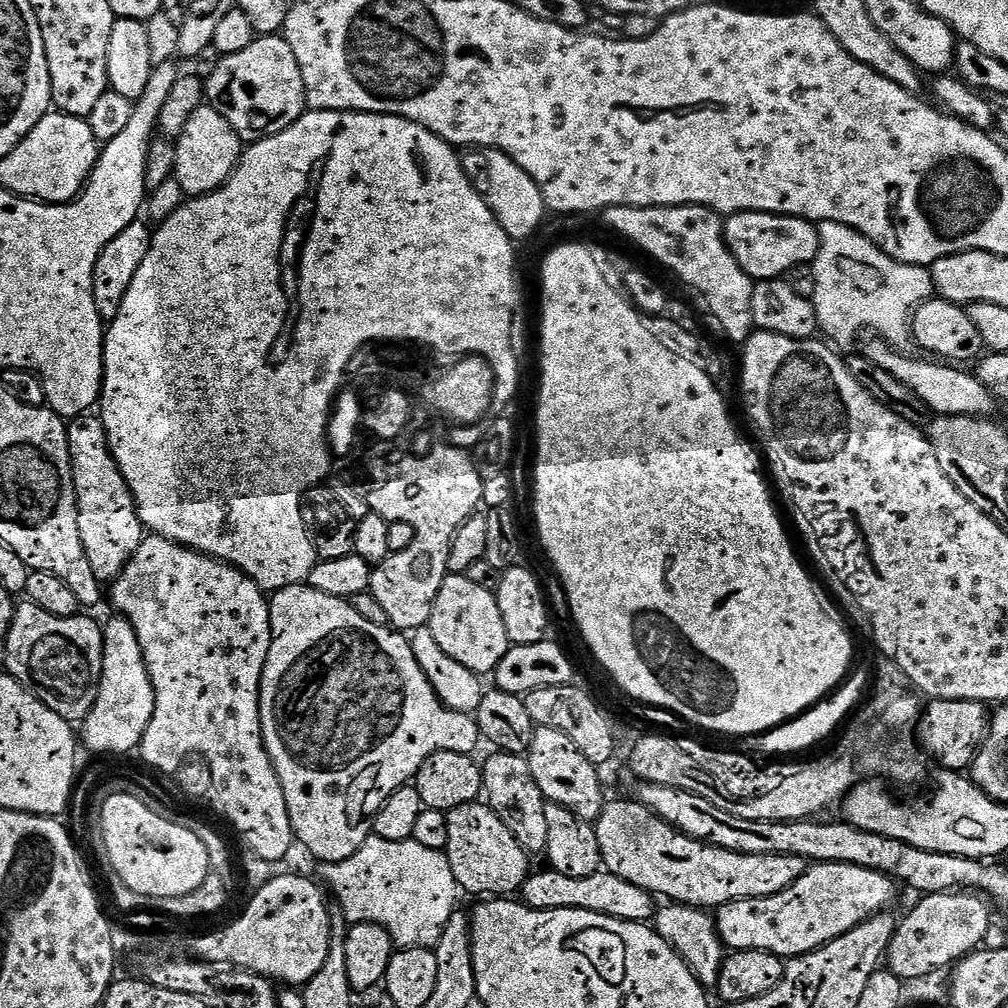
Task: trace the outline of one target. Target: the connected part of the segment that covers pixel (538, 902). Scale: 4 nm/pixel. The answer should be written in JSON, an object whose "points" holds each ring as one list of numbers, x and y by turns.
{"points":[[551,870,533,871,527,882,524,883,522,900,529,908,590,910,594,914,629,920,631,924,643,924,651,921,658,911,658,904,652,893,634,886,634,882,626,882,626,878,618,878,606,870,590,874,590,878,566,878,566,874,558,874]]}

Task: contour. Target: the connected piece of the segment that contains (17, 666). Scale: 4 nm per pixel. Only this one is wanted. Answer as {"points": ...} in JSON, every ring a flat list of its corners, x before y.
{"points":[[20,602,3,641,7,675,73,726,90,714,102,678,104,634,101,625,96,625,87,615,58,618,46,614,37,604]]}

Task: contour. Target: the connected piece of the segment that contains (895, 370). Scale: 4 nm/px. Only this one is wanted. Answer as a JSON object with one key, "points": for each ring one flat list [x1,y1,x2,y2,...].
{"points":[[872,338,866,349,866,355,870,362,882,366,894,378,898,378,904,386,910,386,912,390,928,406,932,408,936,416,982,416,985,418,993,415,992,411,998,406,998,400,993,392,982,384,976,374,971,371,963,372,963,367,953,366,948,362,937,362,935,359,915,360,904,350,897,350,886,340]]}

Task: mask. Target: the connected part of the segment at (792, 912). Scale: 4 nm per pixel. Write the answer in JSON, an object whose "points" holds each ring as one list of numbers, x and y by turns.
{"points":[[816,864,809,867,804,876,798,878,798,882,778,894,754,896,751,900,736,900,733,904,725,904,714,916,716,932,728,950,762,950,773,952,781,958,805,956,807,952,813,952,834,938,854,930,876,913,885,911,889,907,888,903,896,896,895,887,897,885,891,876,883,876,881,872,869,868,849,864]]}

